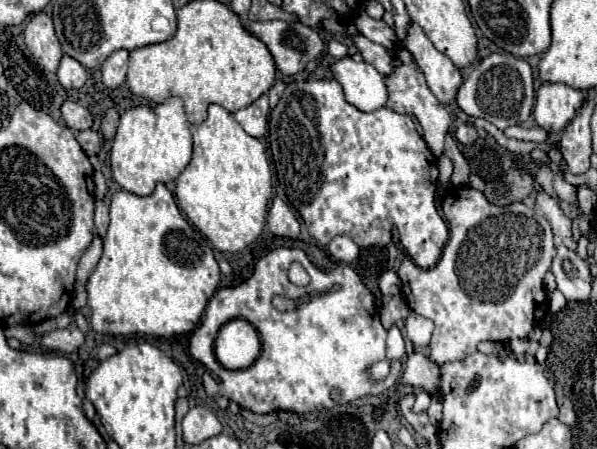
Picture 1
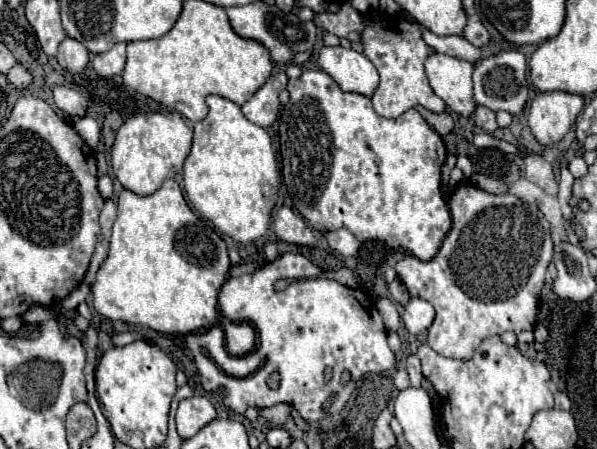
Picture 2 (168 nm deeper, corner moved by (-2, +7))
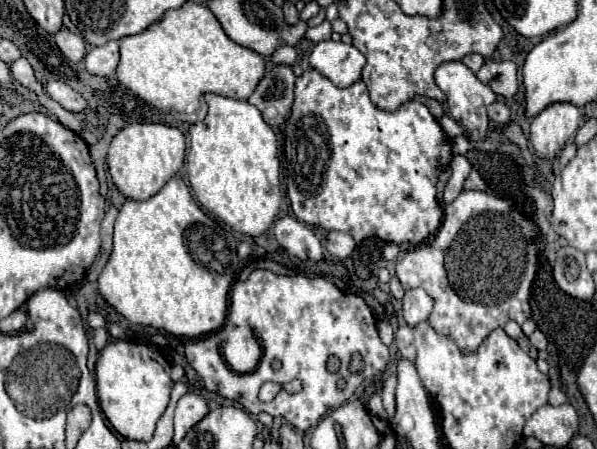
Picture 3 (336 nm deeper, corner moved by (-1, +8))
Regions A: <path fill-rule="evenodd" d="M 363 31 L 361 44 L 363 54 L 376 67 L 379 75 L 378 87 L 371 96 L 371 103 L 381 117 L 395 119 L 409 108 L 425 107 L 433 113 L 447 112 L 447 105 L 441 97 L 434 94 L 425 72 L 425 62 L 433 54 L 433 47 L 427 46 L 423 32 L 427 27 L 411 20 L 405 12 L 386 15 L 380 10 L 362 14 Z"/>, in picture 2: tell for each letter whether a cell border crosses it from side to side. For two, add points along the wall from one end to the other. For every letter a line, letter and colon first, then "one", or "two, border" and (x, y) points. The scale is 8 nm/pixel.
A: one

